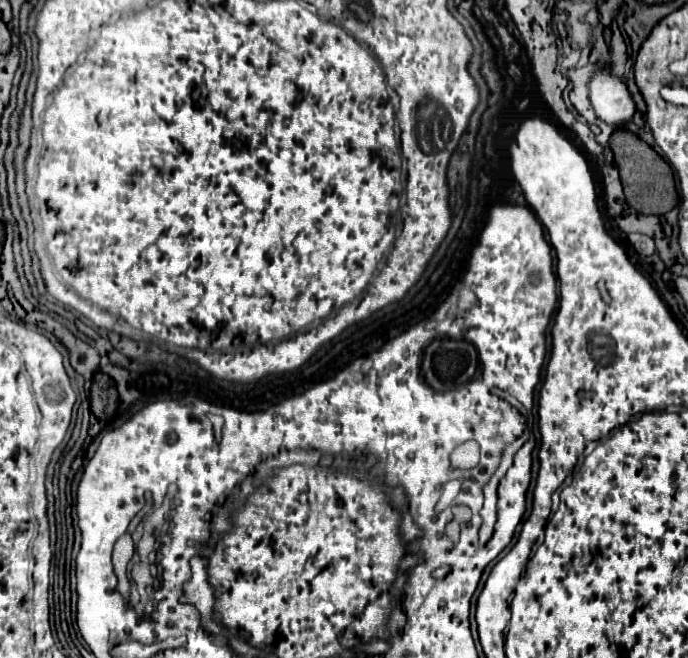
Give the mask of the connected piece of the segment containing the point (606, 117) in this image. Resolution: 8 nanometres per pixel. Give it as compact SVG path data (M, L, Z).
M601 71L593 77L589 85L589 97L597 117L613 127L623 125L635 113L635 103L627 91L627 85L607 71Z

